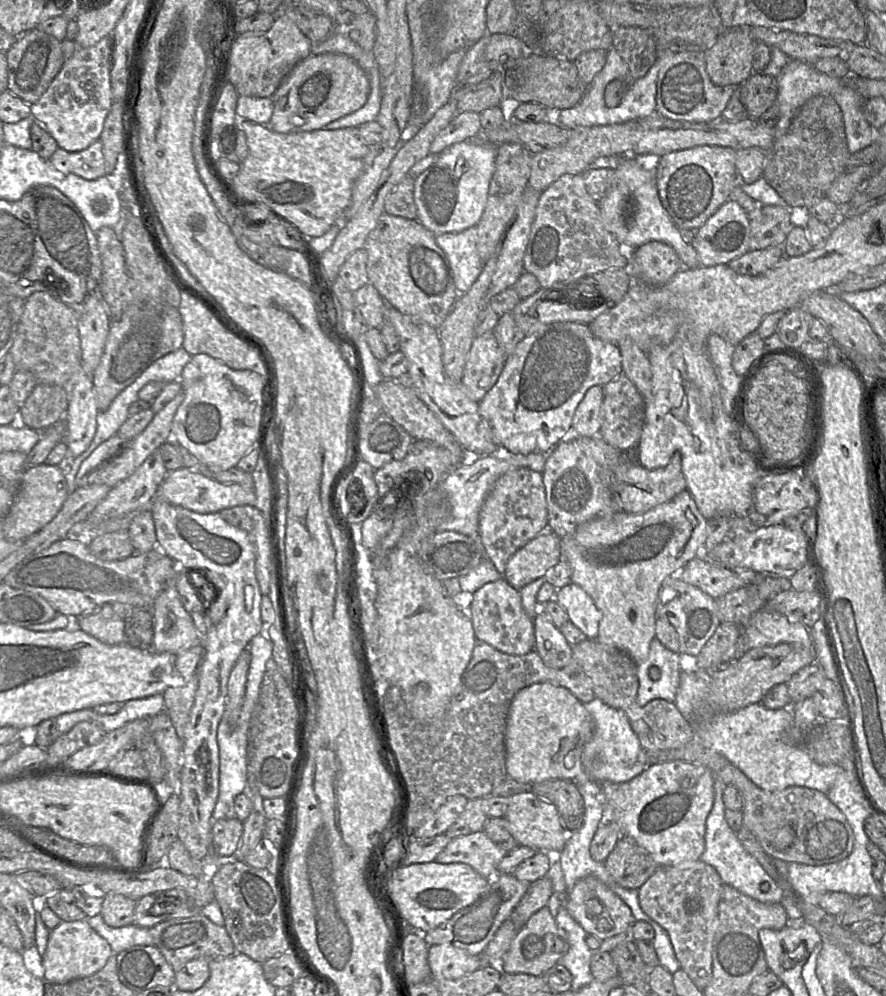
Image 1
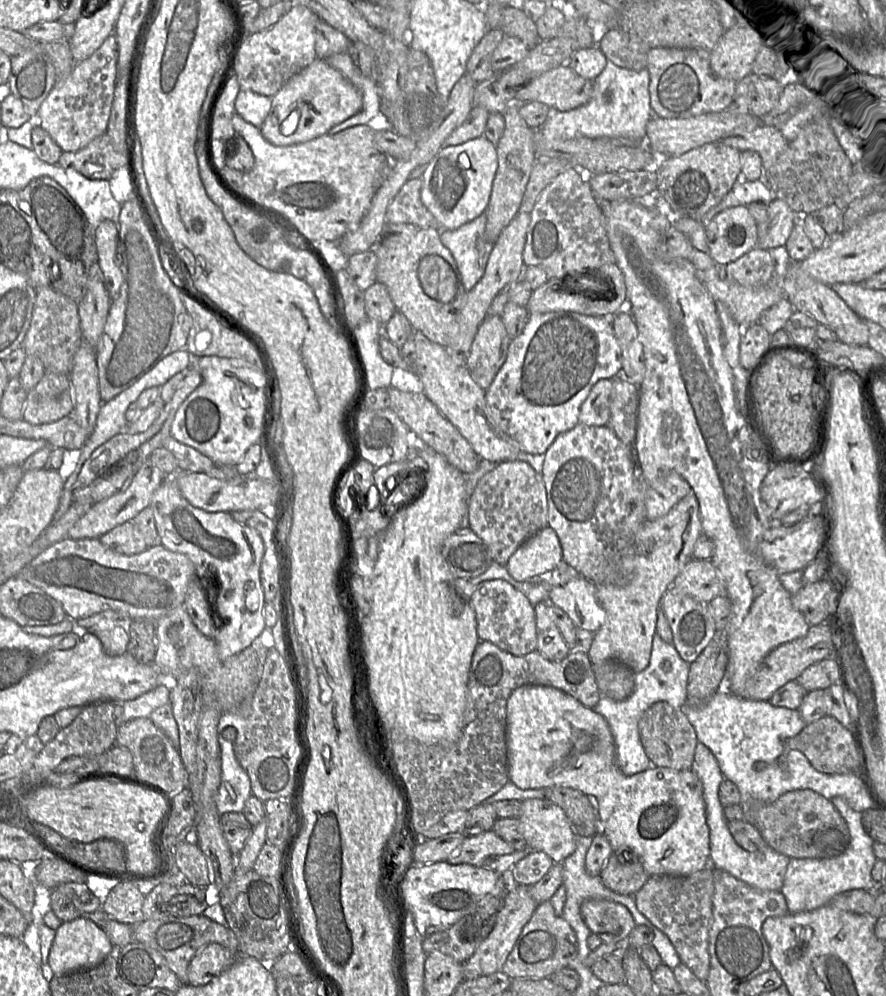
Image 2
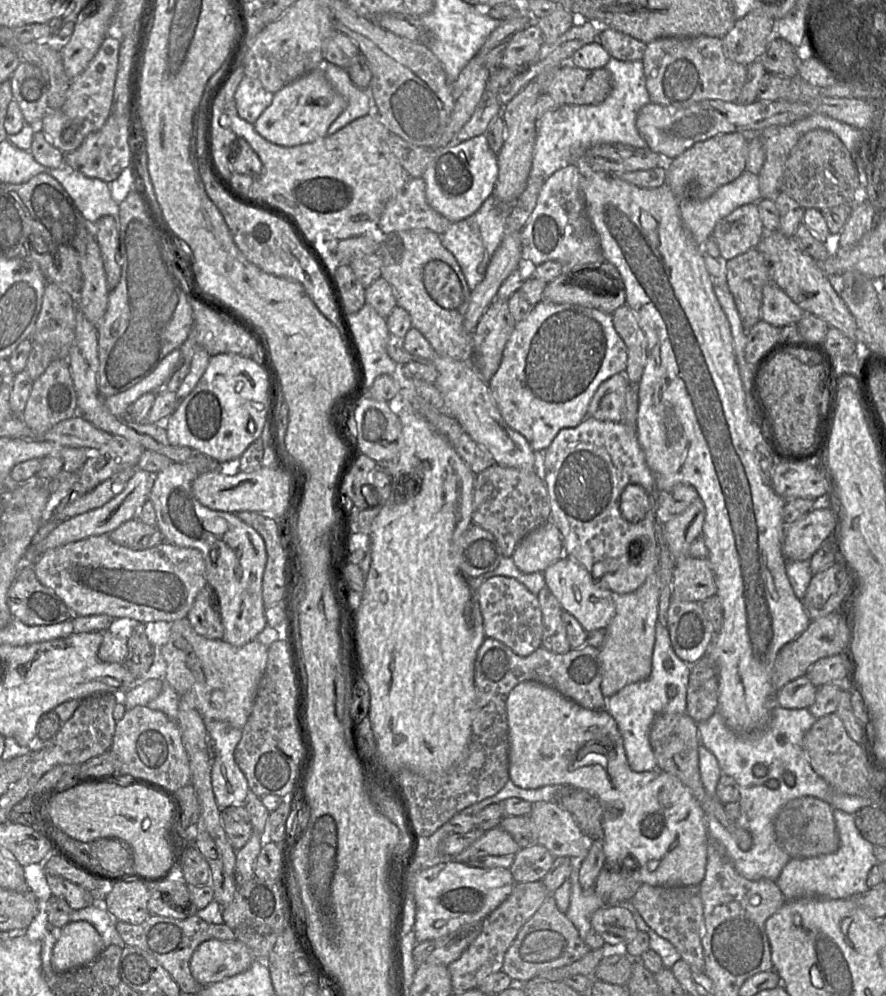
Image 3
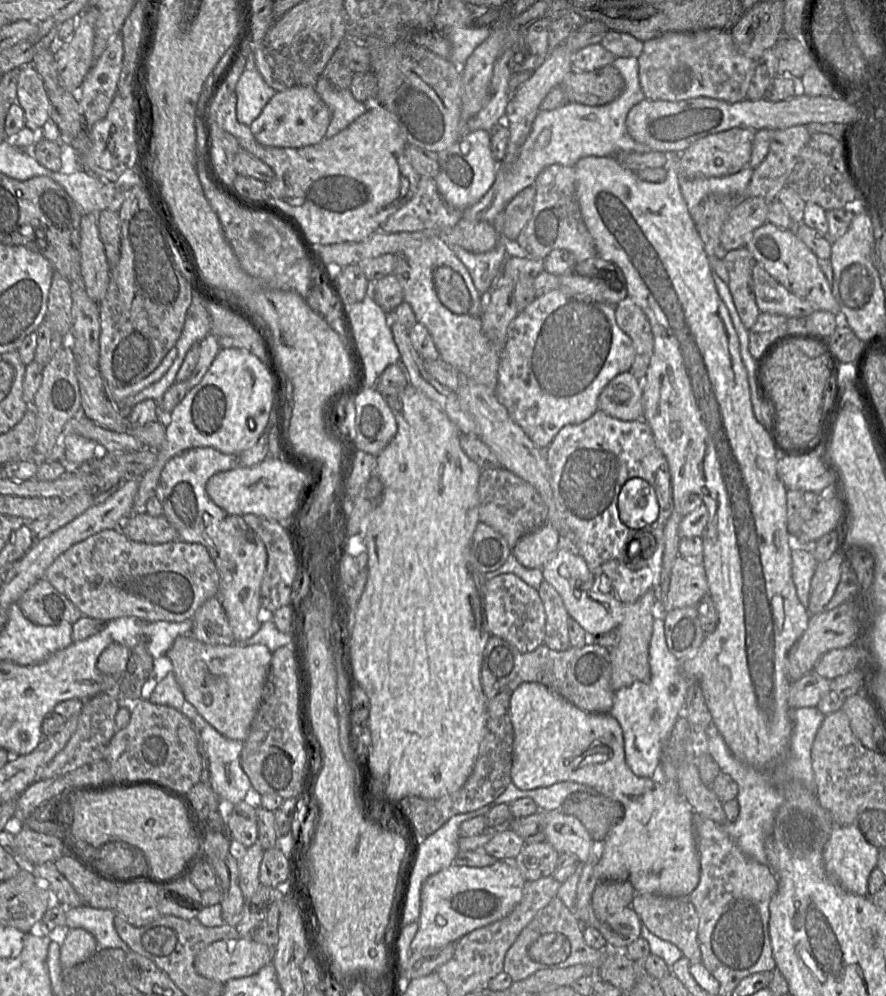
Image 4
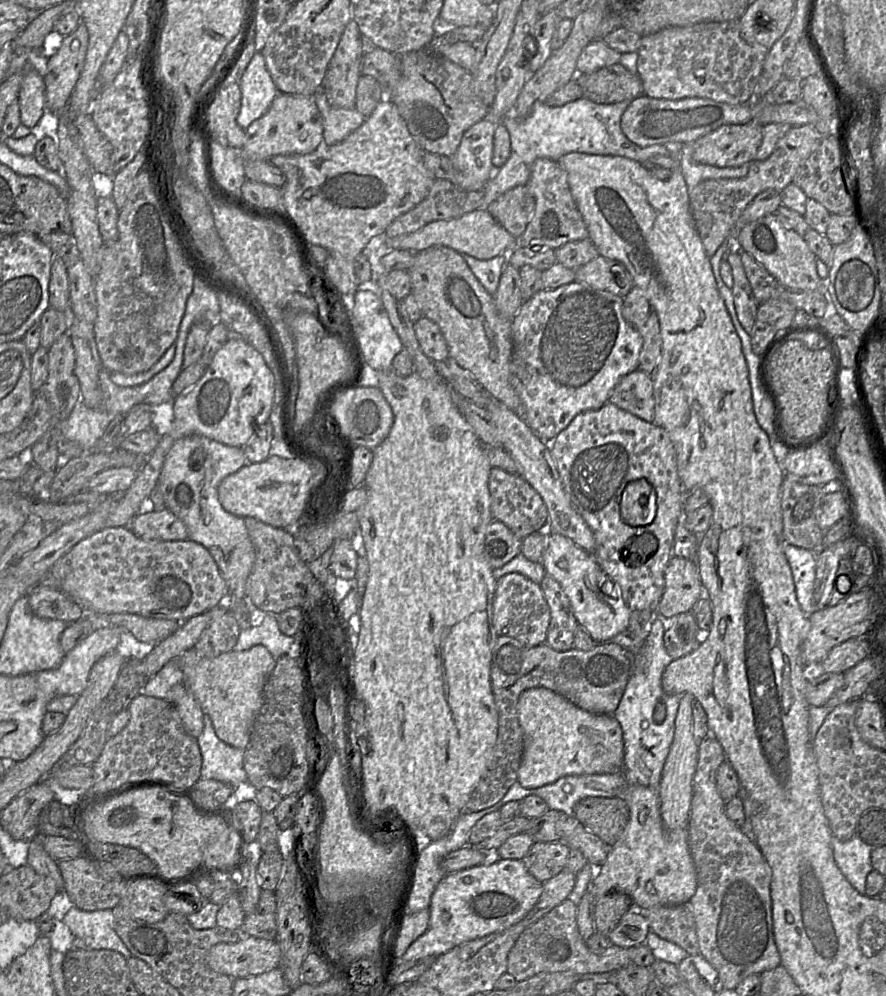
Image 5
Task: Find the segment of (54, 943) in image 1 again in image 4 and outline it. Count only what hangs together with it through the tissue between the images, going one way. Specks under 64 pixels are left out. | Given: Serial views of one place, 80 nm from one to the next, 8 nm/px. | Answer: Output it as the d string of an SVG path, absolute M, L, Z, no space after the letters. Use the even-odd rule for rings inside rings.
M70 928L63 944L60 945L62 969L85 961L96 951L97 943L91 933L82 928Z

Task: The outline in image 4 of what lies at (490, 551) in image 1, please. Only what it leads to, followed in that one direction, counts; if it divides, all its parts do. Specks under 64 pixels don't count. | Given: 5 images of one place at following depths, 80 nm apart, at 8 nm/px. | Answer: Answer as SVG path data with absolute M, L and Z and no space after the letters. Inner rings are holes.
M504 467L484 470L480 474L479 520L498 531L513 550L527 533L548 521L548 509L538 491L527 481Z

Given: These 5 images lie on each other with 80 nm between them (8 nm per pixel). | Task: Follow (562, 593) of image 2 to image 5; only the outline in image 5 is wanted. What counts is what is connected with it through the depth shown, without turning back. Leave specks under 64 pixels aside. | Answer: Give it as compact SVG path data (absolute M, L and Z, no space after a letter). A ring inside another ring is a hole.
M549 532L541 562L545 572L561 585L579 625L590 633L596 643L610 641L628 629L631 610L617 592L620 586L611 581L590 553L568 537Z

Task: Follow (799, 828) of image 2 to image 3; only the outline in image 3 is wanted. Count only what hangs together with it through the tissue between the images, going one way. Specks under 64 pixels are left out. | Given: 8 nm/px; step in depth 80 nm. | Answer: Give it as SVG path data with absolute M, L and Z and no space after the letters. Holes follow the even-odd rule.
M812 796L796 798L784 805L775 818L774 828L779 846L791 858L812 858L834 853L839 848L833 807Z

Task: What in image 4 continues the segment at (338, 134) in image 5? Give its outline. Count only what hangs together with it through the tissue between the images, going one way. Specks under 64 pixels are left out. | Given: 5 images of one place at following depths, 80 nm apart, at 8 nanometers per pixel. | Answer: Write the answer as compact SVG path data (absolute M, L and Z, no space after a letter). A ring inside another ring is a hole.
M323 75L318 79L315 90L331 112L331 121L325 135L327 139L337 135L366 113L366 105L354 98L350 88L338 89Z

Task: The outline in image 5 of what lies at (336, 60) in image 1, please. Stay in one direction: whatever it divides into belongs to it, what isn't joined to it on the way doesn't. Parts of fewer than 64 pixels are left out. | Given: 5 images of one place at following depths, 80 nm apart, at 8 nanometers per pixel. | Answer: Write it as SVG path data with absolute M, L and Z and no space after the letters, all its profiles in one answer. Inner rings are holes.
M279 93L268 111L245 131L246 142L240 150L245 162L269 161L276 155L309 154L324 143L323 117L313 96Z

